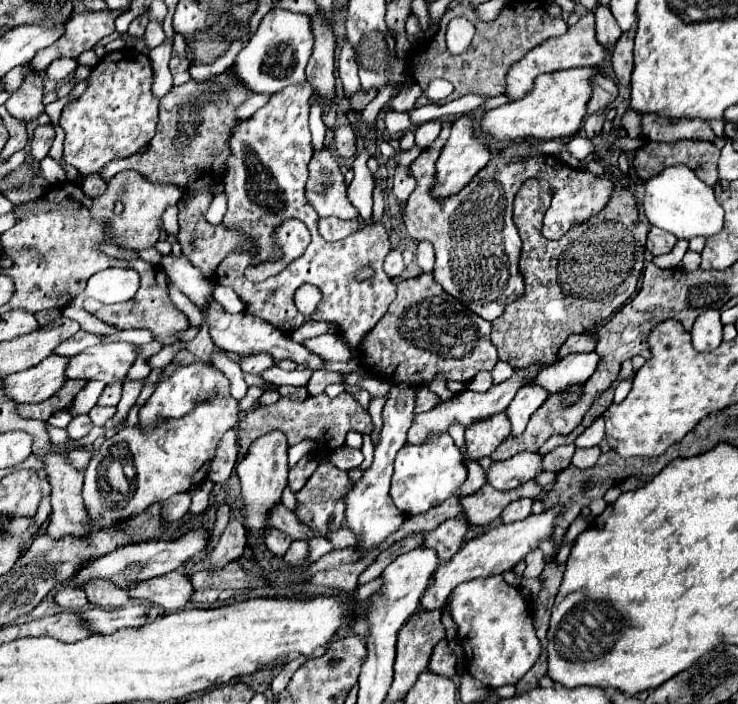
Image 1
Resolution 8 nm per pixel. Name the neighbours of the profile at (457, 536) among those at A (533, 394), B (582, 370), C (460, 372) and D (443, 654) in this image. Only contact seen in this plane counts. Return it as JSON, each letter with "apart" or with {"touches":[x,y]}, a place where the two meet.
{"A":"apart","B":"apart","C":"apart","D":"apart"}

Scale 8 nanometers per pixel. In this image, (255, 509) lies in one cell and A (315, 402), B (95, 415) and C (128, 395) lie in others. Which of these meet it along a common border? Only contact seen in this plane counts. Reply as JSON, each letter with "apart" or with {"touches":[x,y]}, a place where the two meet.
{"A":{"touches":[266,433]},"B":"apart","C":"apart"}

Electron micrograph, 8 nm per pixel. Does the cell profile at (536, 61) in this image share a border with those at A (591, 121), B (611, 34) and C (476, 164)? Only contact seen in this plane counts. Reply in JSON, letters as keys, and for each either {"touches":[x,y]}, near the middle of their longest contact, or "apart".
{"A":"apart","B":{"touches":[595,34]},"C":"apart"}

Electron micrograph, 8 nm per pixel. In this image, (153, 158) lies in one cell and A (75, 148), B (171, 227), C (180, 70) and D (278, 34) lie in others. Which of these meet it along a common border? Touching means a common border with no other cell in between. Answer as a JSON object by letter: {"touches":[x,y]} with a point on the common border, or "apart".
{"A":{"touches":[157,122]},"B":{"touches":[177,220]},"C":{"touches":[182,83]},"D":{"touches":[242,81]}}

